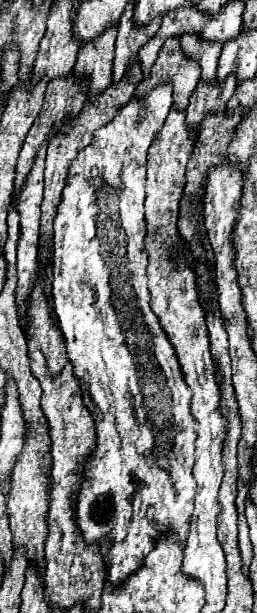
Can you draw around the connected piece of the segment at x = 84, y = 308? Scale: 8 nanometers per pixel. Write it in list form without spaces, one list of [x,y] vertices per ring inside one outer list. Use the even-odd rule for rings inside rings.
[[[164,81],[158,87],[154,87],[150,93],[146,93],[142,99],[132,97],[124,107],[116,111],[116,117],[94,131],[92,143],[76,155],[76,159],[68,167],[66,175],[66,187],[62,189],[60,205],[56,209],[54,217],[54,255],[52,255],[52,269],[54,269],[54,279],[52,279],[52,297],[54,297],[54,309],[60,319],[60,329],[64,333],[66,341],[66,357],[70,365],[74,367],[74,377],[80,383],[82,389],[82,399],[84,405],[88,407],[94,425],[96,425],[96,449],[90,455],[84,471],[84,483],[82,491],[78,497],[78,525],[84,533],[86,543],[100,543],[100,551],[104,555],[104,563],[110,575],[116,575],[116,583],[124,581],[140,563],[144,561],[144,555],[154,547],[154,539],[160,533],[172,531],[178,535],[180,541],[188,537],[188,519],[192,513],[192,499],[194,499],[194,477],[192,477],[192,465],[194,465],[194,441],[196,441],[196,419],[192,419],[190,413],[190,399],[192,393],[188,391],[188,385],[184,379],[180,379],[180,365],[176,363],[176,355],[172,351],[172,343],[168,343],[168,337],[164,331],[160,331],[160,323],[156,315],[150,309],[150,295],[146,287],[146,265],[148,265],[148,255],[144,251],[144,237],[146,237],[146,219],[144,219],[144,185],[146,185],[146,153],[156,137],[156,131],[164,125],[164,119],[172,107],[172,83]]]

